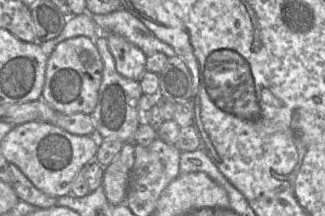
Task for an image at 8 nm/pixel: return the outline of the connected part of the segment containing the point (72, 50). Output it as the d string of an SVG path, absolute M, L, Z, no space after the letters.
M76 36L60 42L48 56L41 98L56 112L90 115L97 104L103 63L92 39Z

